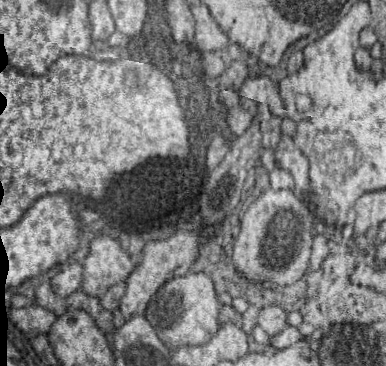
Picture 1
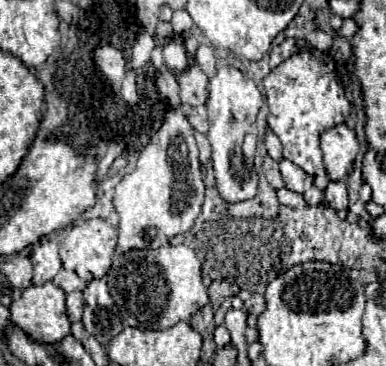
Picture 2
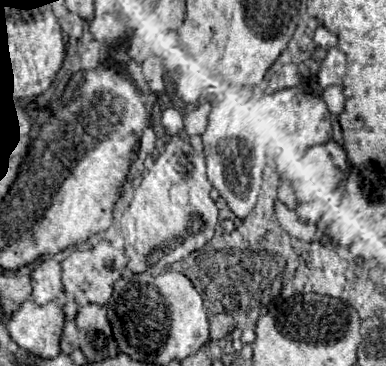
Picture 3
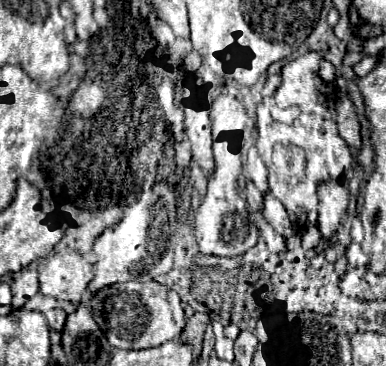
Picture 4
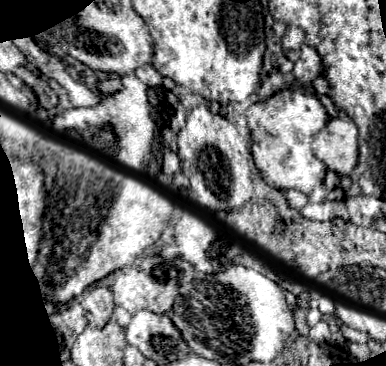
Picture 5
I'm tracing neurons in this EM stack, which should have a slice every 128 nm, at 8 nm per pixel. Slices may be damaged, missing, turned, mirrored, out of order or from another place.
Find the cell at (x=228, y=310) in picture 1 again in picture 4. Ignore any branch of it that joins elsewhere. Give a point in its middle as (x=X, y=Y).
(x=194, y=332)

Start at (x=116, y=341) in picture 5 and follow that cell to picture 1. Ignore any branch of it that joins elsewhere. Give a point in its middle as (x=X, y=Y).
(x=85, y=357)

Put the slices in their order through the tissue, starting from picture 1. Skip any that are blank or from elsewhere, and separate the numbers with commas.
1, 4, 2, 3, 5

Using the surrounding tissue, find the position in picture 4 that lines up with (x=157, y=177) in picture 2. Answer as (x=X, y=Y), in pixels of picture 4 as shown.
(x=137, y=218)

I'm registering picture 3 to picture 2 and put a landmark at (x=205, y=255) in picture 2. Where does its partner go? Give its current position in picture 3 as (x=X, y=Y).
(x=206, y=287)

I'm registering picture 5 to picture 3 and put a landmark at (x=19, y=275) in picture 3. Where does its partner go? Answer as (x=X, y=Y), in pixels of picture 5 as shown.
(x=76, y=314)

